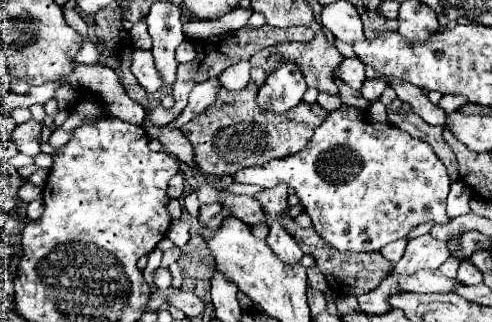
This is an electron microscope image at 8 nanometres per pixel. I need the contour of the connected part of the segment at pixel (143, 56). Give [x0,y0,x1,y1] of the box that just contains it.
[132,49,164,93]

